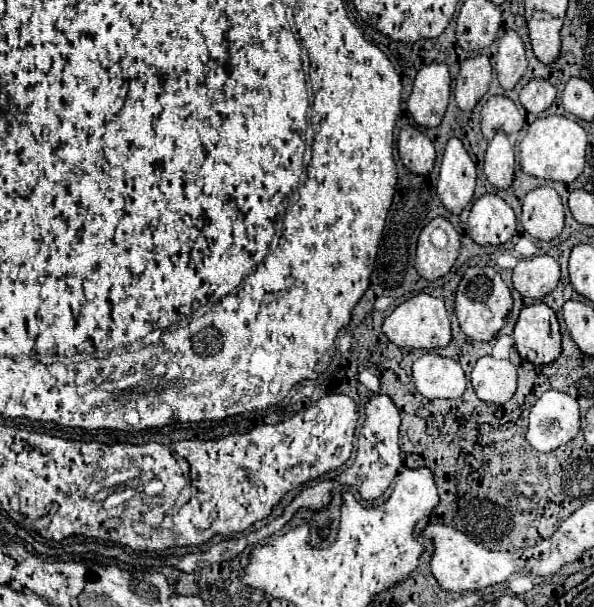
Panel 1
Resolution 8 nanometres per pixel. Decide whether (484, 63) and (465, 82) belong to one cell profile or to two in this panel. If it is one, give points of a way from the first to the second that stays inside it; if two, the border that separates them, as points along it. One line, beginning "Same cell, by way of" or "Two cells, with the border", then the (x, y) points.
Same cell, by way of (479, 76)

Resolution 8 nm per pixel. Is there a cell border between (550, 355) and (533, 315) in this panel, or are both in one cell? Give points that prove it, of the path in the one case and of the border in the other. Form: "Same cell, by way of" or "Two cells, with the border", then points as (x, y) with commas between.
Same cell, by way of (537, 337)

